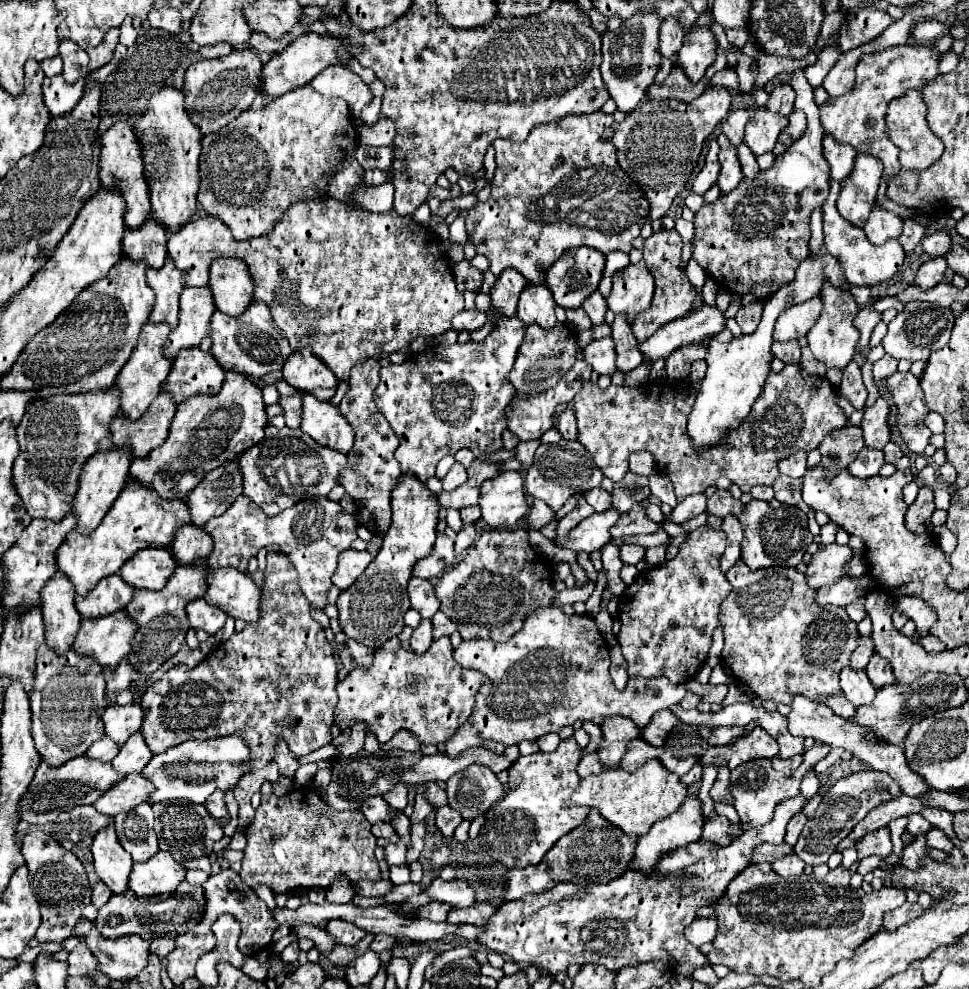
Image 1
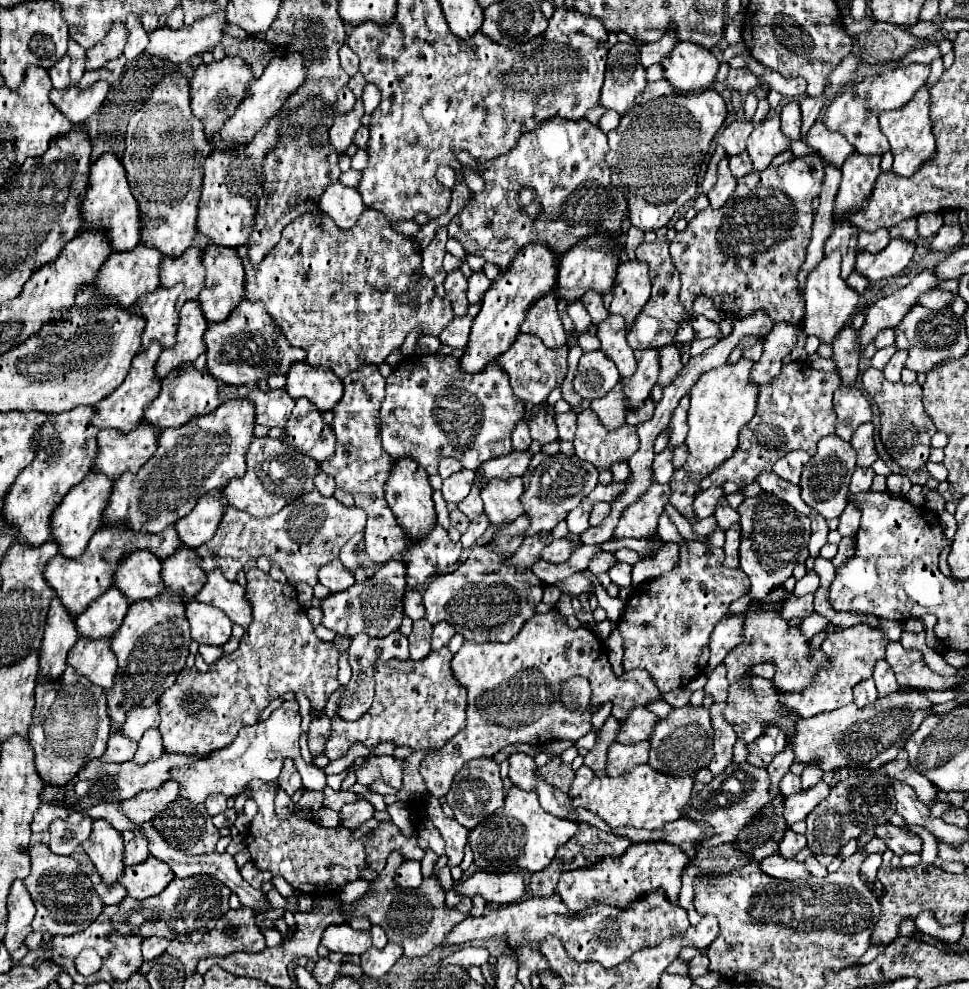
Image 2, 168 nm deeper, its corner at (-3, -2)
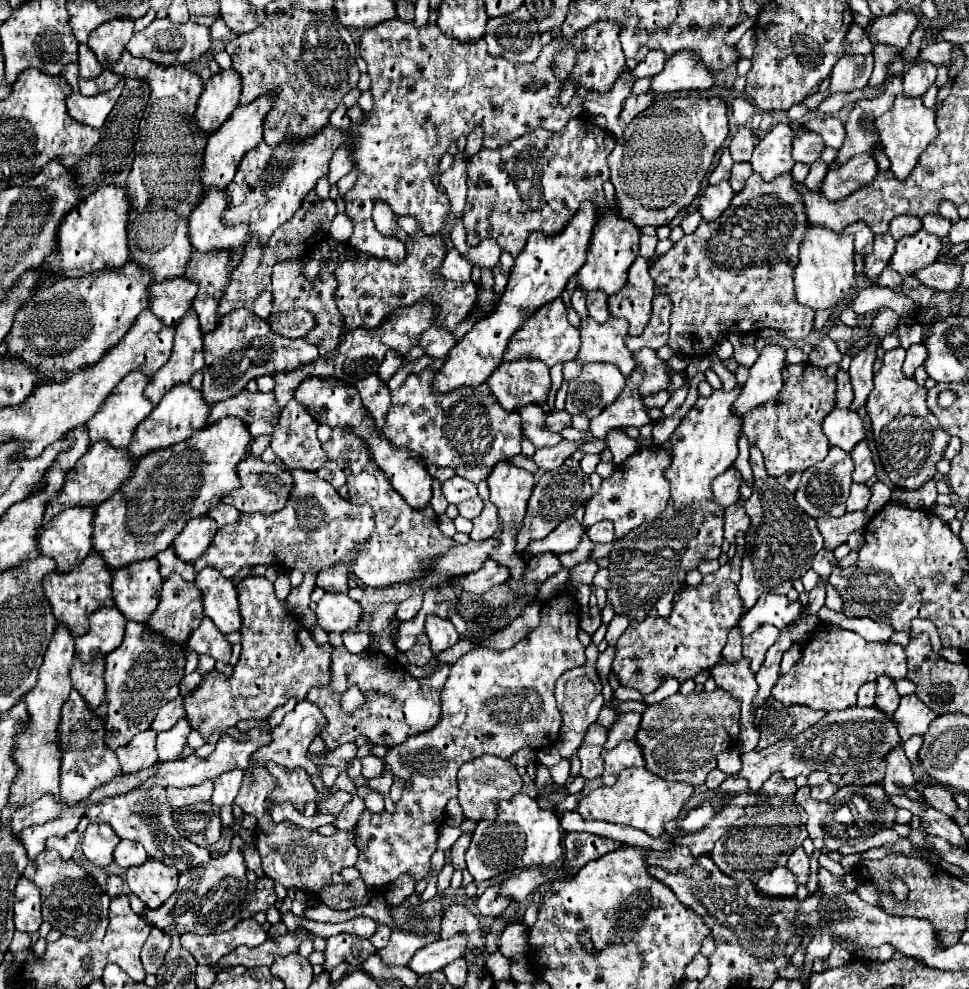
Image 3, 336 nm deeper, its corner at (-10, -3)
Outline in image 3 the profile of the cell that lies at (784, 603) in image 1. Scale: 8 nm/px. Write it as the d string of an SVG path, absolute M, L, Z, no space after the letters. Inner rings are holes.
M764 626L762 630L756 630L748 640L744 640L742 644L742 654L744 658L748 658L750 662L750 670L756 674L758 668L764 662L764 656L768 652L768 648L776 642L778 638L778 628L774 626Z

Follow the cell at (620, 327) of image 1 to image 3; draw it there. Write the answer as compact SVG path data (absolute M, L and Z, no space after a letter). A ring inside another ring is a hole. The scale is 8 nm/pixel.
M586 318L580 322L578 332L582 338L582 346L576 360L580 364L610 362L618 366L624 376L628 376L636 368L636 364L632 362L632 352L624 344L628 336L628 322L612 318L604 324L598 324L596 320Z

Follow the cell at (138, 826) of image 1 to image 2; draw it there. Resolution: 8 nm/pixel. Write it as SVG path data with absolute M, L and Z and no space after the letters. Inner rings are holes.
M123 831L123 841L125 841L125 865L139 865L143 863L151 851L149 851L149 841L143 833L137 831Z

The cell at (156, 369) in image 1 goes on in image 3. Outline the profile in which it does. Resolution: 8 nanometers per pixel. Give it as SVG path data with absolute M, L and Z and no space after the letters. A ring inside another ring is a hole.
M132 372L128 374L114 390L112 394L104 400L104 404L100 406L100 410L86 422L86 430L92 442L98 440L106 440L110 442L110 446L114 448L128 448L132 434L136 430L136 426L152 412L152 404L148 402L148 398L144 398L144 386L148 384L148 380L144 380L144 374L140 372Z

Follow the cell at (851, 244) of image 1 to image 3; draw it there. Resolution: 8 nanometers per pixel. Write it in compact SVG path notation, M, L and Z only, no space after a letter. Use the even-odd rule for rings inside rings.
M924 228L916 234L904 236L896 244L896 252L890 258L890 266L900 274L908 276L928 264L932 264L942 250L942 240L936 234L928 234Z

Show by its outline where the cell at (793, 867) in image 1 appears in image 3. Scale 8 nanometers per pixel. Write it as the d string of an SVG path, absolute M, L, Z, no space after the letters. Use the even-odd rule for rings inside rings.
M776 868L768 874L764 874L758 882L756 882L756 890L762 896L768 898L790 898L796 894L798 886L796 880L792 878L792 874L788 874L788 868Z

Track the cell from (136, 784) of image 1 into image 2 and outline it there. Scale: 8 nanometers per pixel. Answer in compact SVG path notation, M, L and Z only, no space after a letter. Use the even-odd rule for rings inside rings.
M165 781L159 789L141 791L131 799L121 801L121 813L125 813L125 817L133 823L145 823L151 821L151 817L155 817L161 809L165 809L165 805L177 799L177 795L179 795L177 783Z

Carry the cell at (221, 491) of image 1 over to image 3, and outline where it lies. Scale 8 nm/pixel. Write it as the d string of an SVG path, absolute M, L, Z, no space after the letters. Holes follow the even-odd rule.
M200 516L194 520L188 520L184 530L174 540L174 552L182 562L196 562L202 552L210 546L212 538L216 536L218 526L212 522L212 518Z

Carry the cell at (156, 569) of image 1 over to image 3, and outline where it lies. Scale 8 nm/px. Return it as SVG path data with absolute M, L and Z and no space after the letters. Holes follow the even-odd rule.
M154 558L124 566L124 570L114 572L112 580L114 606L124 614L126 620L146 622L148 614L156 610L160 586L162 576L158 572L158 562Z

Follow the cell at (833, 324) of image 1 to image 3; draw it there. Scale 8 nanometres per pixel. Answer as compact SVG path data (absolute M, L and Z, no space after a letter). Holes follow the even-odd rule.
M808 226L800 242L798 264L794 268L796 282L796 300L814 308L814 310L840 310L848 298L852 298L852 284L856 282L854 274L854 238L850 234L840 234L824 226Z

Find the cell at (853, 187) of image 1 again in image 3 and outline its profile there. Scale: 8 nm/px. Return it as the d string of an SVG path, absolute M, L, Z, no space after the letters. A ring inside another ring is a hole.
M870 152L856 154L844 164L832 162L828 166L828 172L820 184L820 192L828 200L840 200L866 186L876 174L878 174L878 166L870 156Z

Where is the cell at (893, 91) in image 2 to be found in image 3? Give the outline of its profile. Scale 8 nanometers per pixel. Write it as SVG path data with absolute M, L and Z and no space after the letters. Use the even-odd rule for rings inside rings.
M918 62L904 74L904 94L910 98L922 96L936 80L936 66L930 62Z

